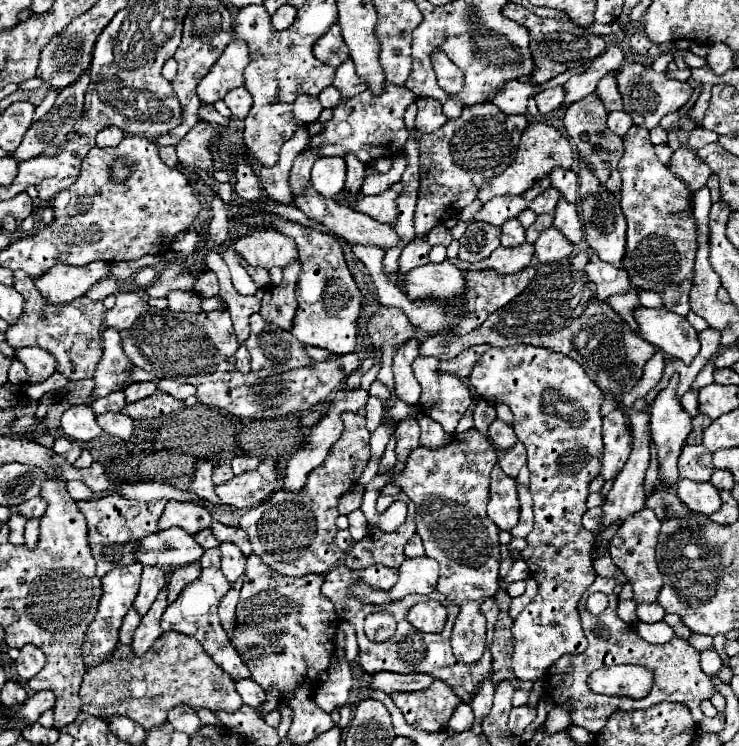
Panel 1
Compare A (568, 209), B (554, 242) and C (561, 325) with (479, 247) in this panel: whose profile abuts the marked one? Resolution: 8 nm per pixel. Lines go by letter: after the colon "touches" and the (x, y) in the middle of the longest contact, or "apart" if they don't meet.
A: apart
B: apart
C: apart

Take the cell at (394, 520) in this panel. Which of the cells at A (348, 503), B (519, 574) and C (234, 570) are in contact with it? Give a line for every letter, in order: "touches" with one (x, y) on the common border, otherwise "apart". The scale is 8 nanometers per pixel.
A: touches (362, 498)
B: apart
C: apart

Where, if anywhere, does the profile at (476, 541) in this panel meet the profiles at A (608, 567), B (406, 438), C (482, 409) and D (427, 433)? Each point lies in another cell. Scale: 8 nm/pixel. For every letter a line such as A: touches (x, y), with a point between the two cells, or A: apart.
A: apart
B: touches (408, 453)
C: touches (479, 432)
D: touches (437, 447)

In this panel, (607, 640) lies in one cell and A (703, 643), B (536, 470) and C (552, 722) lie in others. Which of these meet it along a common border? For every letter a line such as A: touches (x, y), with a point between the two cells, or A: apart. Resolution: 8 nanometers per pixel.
A: touches (693, 647)
B: touches (581, 627)
C: touches (570, 709)

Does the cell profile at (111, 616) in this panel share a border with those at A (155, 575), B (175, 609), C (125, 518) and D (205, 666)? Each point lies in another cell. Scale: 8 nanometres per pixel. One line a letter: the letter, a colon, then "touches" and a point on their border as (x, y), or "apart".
A: touches (138, 585)
B: apart
C: touches (118, 567)
D: touches (104, 659)

